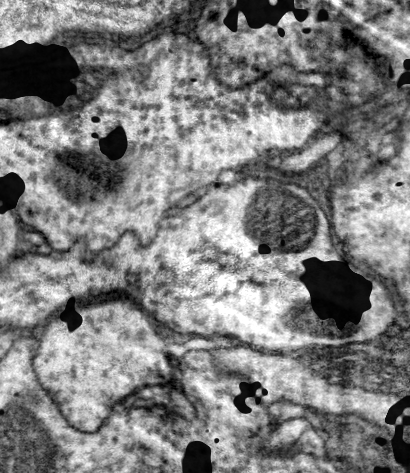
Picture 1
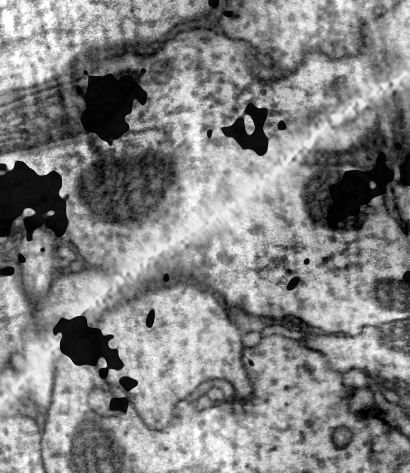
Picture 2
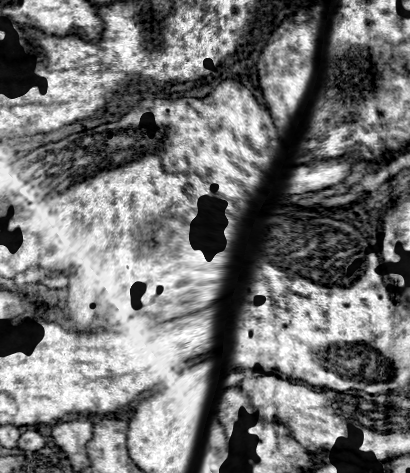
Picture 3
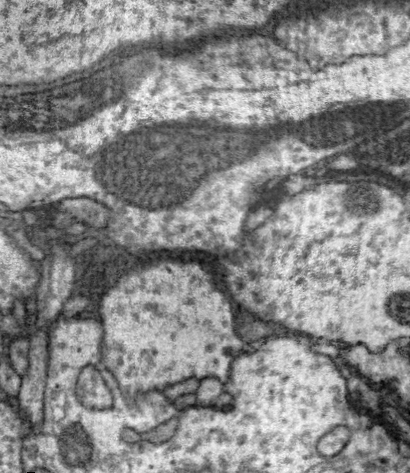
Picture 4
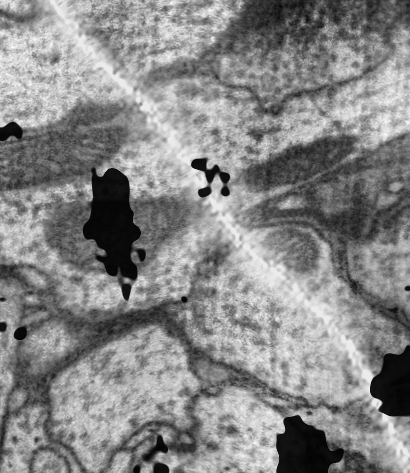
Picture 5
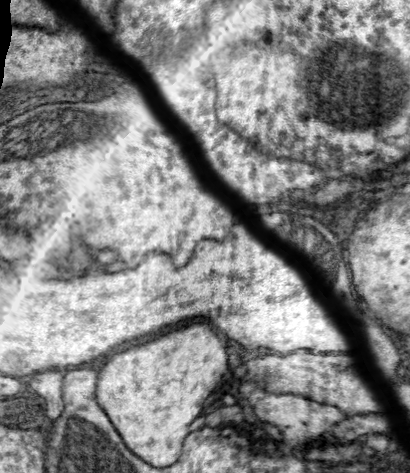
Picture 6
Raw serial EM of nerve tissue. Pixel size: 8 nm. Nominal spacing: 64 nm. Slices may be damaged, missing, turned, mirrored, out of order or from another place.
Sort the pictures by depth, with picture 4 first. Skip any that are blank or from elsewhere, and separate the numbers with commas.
4, 5, 2, 1, 3, 6

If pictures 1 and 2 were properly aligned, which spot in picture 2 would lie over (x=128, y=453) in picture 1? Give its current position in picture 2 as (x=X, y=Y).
(x=200, y=455)

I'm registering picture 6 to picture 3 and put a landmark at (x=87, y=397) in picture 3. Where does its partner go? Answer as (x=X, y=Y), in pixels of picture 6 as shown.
(x=60, y=346)

